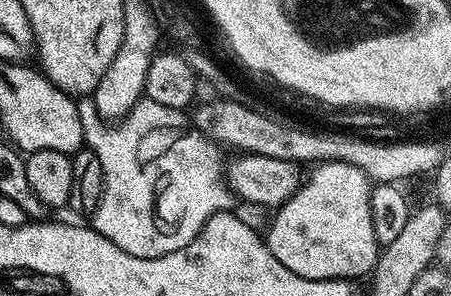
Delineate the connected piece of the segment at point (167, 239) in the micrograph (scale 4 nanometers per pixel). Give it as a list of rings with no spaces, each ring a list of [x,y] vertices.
[[[149,99],[137,101],[135,105],[128,112],[126,116],[121,118],[117,123],[110,123],[103,121],[98,116],[95,109],[89,108],[84,117],[84,141],[89,149],[94,152],[96,159],[100,159],[100,167],[104,171],[104,191],[102,198],[98,204],[98,209],[92,215],[92,227],[100,235],[104,235],[104,239],[108,239],[112,243],[116,243],[116,247],[120,247],[120,251],[128,251],[128,255],[136,255],[137,257],[159,257],[164,255],[171,249],[183,249],[188,247],[188,243],[192,243],[192,239],[196,239],[196,235],[204,227],[204,223],[214,213],[220,213],[231,208],[230,205],[236,201],[235,194],[232,192],[229,184],[227,174],[224,172],[224,163],[222,167],[222,153],[223,150],[219,148],[214,141],[199,133],[194,128],[191,118],[183,115],[179,110],[169,109],[160,103]]]

